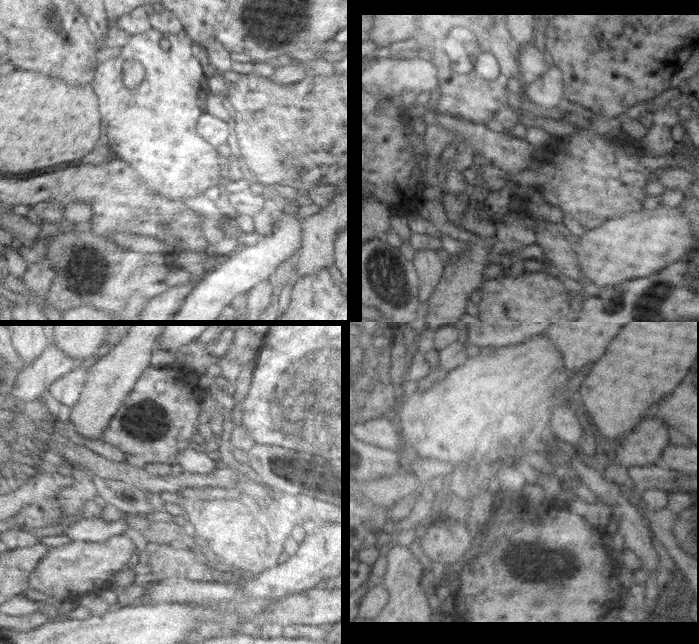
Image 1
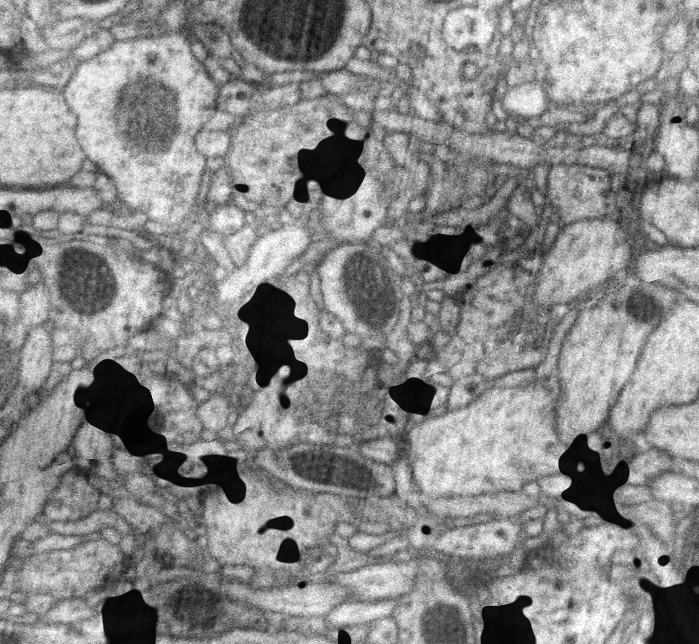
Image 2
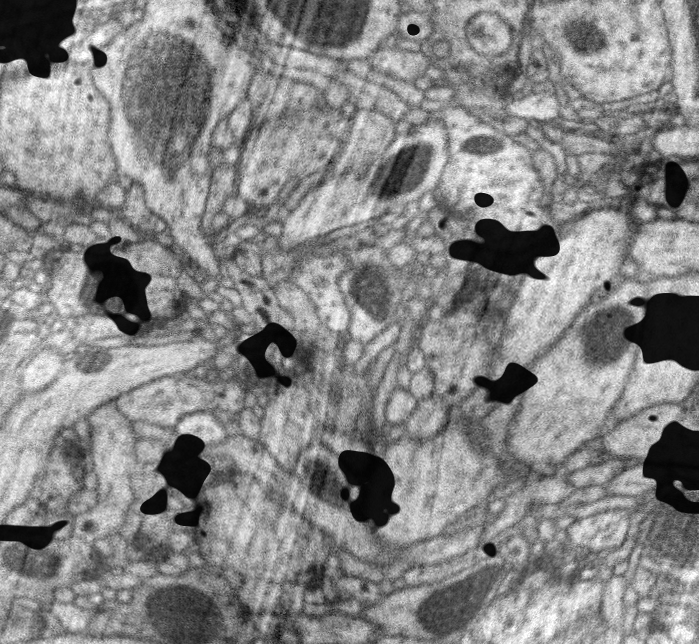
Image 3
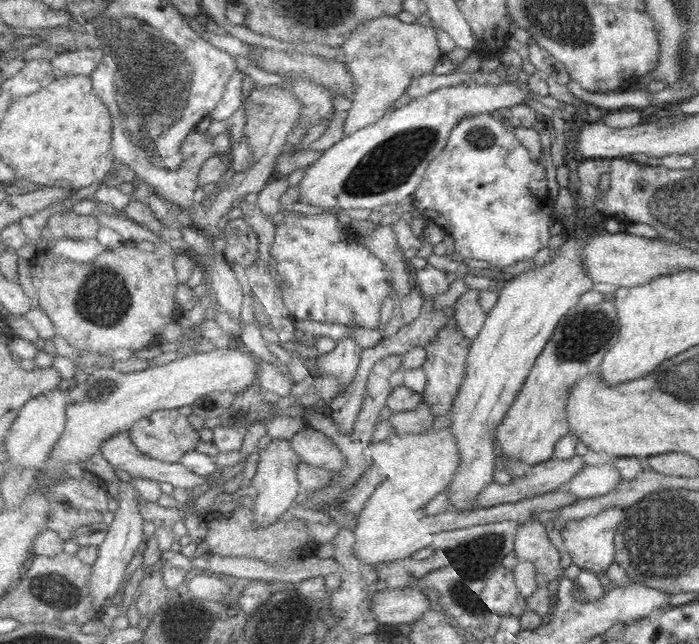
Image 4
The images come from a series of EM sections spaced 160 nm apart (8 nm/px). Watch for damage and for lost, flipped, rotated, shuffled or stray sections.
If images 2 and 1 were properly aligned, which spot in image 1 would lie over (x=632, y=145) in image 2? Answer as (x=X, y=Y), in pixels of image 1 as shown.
(x=648, y=156)

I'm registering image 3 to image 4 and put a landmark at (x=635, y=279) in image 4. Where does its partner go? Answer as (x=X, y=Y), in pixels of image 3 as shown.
(x=652, y=268)

